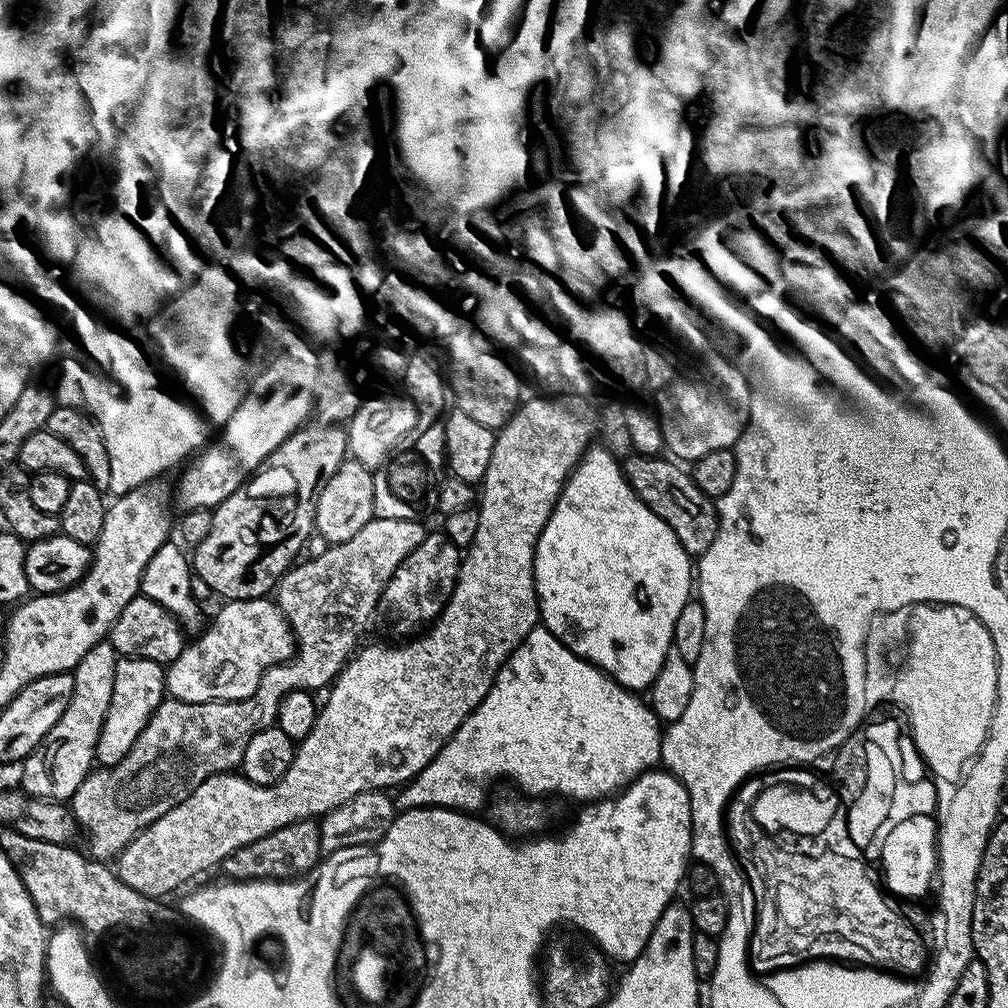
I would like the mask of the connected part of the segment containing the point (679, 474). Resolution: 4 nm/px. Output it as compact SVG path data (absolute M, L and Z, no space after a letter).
M628 454L622 460L624 477L628 479L628 485L632 487L634 494L638 494L640 501L650 506L650 510L654 510L654 514L658 514L658 518L662 518L662 522L666 522L670 530L674 530L678 542L682 542L688 555L699 558L718 534L720 520L716 517L715 503L709 496L702 494L702 490L698 490L691 475L685 469L683 472L679 463L664 459L660 456Z

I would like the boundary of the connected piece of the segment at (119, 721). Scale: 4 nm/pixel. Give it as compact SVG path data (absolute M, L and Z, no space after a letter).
M122 656L117 659L114 670L114 695L110 698L110 710L106 710L106 718L102 722L102 730L98 734L95 763L100 766L111 766L122 762L126 754L130 754L130 746L138 742L138 734L146 730L156 707L166 699L166 668L159 660L147 660L137 656Z

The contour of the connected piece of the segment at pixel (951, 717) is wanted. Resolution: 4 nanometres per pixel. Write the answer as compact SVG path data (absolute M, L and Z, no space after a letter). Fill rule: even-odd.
M915 604L911 607L910 644L906 646L908 654L904 672L900 676L903 685L900 688L900 700L908 704L911 719L908 721L912 739L923 757L925 767L941 782L957 783L969 763L980 751L988 736L992 721L993 706L996 704L996 651L991 629L975 616L966 615L953 605ZM920 676L920 684L906 688L906 677Z

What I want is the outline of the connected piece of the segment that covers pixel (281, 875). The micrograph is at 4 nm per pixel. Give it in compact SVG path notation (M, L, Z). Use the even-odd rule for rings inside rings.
M310 819L290 822L290 826L282 826L266 834L266 838L258 838L258 842L250 842L250 846L234 850L234 854L228 856L222 868L223 871L228 871L229 877L237 880L282 881L309 875L321 860L320 825L315 819Z

